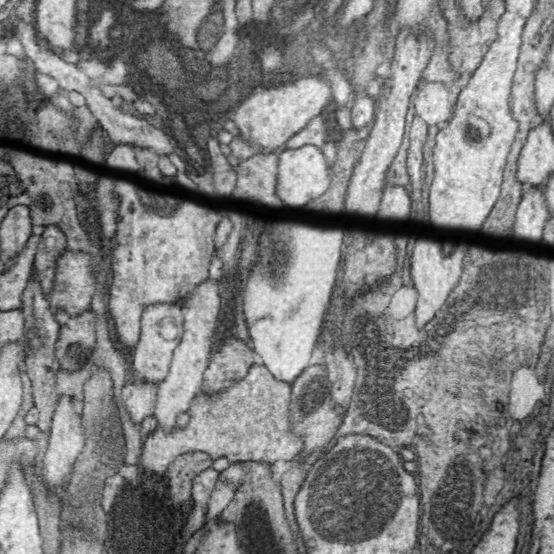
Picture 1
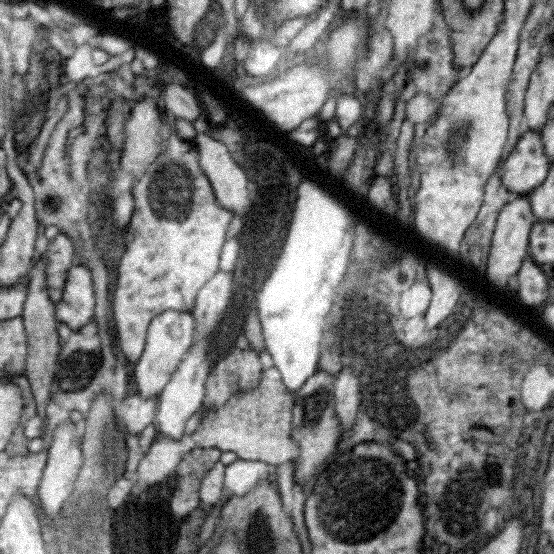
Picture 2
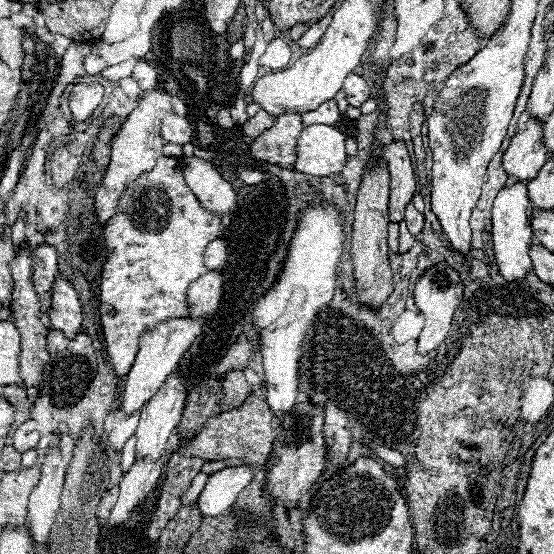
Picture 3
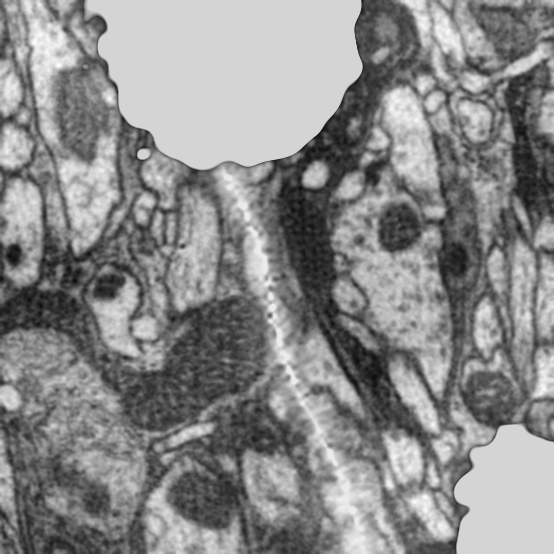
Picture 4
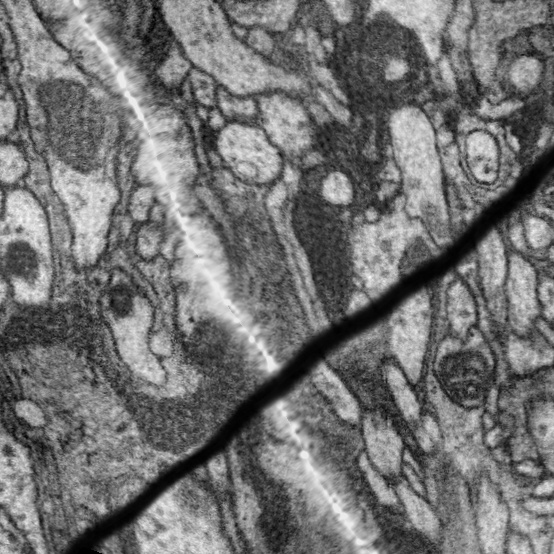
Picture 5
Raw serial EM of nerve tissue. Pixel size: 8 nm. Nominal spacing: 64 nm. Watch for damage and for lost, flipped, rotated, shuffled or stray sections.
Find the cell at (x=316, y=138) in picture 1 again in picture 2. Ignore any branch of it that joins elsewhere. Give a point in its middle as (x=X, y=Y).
(x=307, y=134)

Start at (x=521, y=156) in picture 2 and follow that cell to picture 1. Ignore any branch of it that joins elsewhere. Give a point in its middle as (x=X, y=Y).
(x=540, y=157)

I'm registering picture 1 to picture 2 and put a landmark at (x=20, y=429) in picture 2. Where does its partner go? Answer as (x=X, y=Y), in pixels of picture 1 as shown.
(x=19, y=419)

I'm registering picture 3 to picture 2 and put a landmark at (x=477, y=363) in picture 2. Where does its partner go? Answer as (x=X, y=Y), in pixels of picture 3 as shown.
(x=477, y=372)

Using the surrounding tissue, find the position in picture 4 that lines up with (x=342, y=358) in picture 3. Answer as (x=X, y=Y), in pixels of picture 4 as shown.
(x=216, y=349)

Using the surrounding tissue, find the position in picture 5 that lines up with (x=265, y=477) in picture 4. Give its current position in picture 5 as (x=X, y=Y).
(x=249, y=465)

